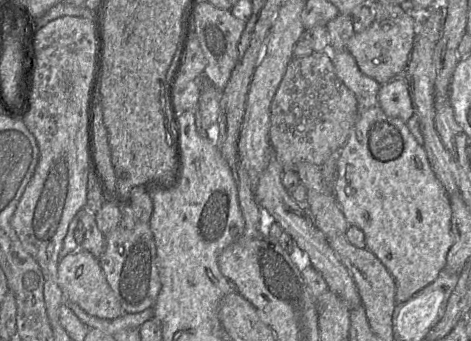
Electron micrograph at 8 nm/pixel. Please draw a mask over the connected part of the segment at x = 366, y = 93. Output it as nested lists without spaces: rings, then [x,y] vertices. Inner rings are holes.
[[[347,50],[331,52],[331,60],[337,77],[357,100],[355,123],[336,156],[332,190],[348,225],[362,230],[366,247],[392,275],[396,283],[396,302],[402,304],[435,281],[446,265],[447,254],[453,244],[450,199],[433,172],[424,148],[416,142],[407,125],[382,111],[377,97],[380,84],[360,71]]]

